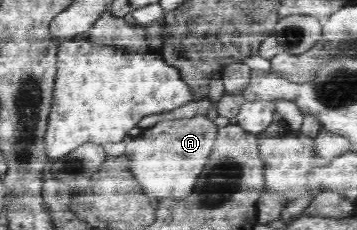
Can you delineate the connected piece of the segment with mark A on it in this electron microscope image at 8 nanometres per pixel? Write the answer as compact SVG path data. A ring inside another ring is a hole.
M206 116L165 120L154 124L136 138L126 139L124 152L129 158L129 170L137 178L139 186L145 186L143 192L146 194L157 198L187 196L206 168L218 130L215 122Z

